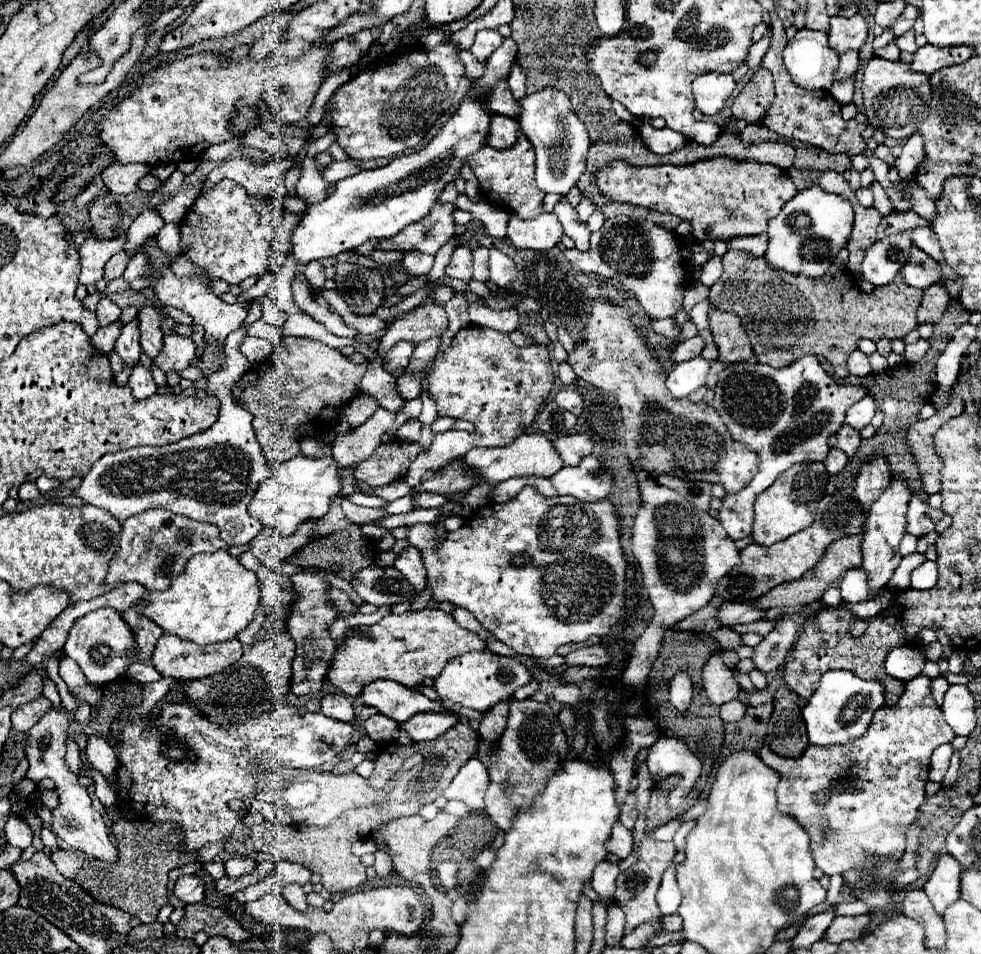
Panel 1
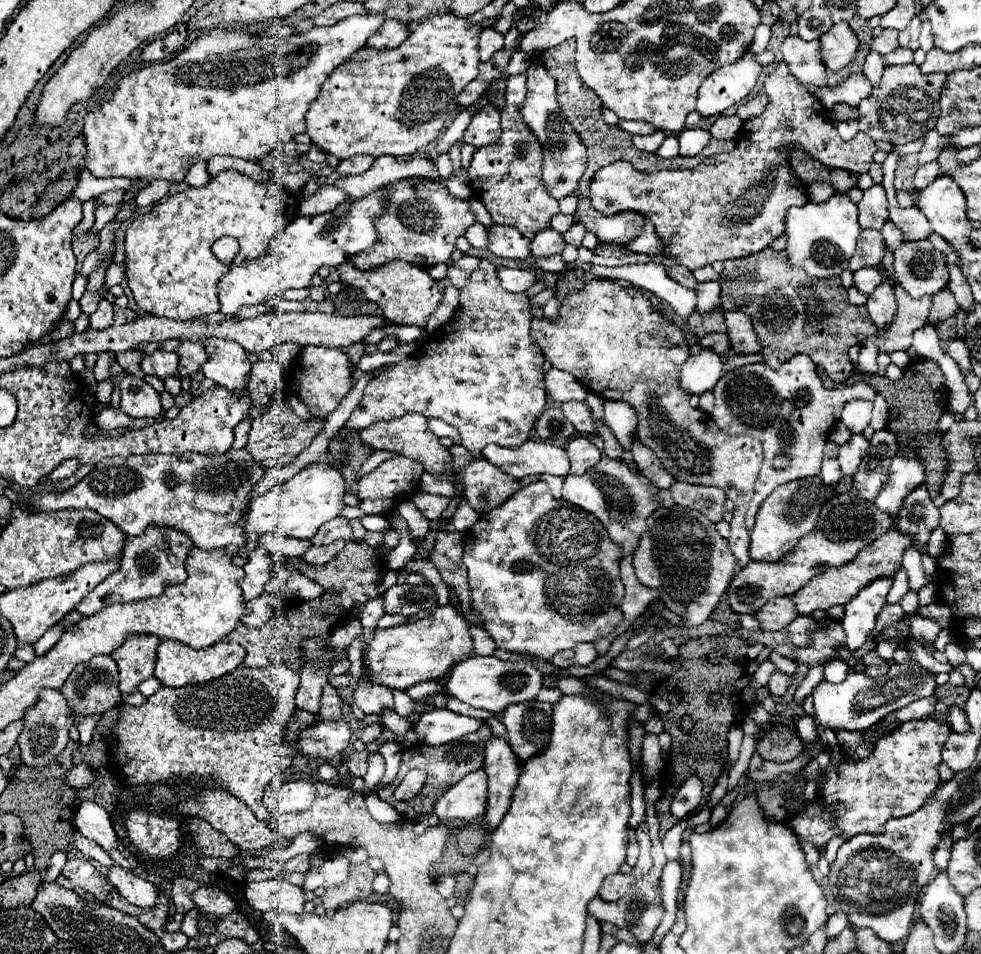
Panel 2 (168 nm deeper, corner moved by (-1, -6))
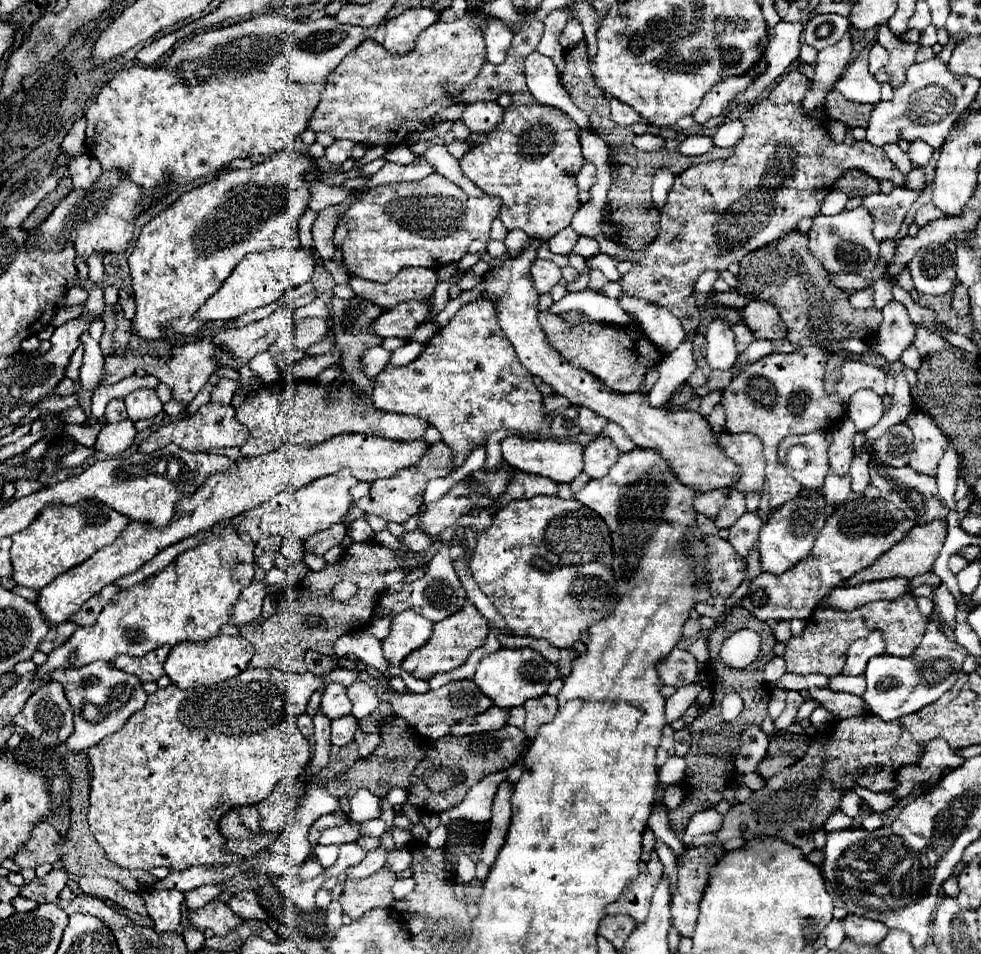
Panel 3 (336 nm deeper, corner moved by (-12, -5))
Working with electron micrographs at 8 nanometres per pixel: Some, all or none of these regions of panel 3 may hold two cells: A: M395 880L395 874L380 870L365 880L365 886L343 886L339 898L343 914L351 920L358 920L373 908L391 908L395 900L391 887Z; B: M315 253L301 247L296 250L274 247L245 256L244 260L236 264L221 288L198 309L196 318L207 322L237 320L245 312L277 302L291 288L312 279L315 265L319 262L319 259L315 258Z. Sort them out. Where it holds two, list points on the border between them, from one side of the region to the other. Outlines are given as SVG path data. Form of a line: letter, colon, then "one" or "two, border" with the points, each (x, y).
A: one
B: one

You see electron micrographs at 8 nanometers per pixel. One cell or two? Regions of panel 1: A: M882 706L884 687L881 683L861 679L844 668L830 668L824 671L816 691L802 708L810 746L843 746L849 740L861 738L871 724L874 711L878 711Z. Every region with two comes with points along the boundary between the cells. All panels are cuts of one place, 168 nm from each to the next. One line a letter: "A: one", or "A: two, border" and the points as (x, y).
A: one

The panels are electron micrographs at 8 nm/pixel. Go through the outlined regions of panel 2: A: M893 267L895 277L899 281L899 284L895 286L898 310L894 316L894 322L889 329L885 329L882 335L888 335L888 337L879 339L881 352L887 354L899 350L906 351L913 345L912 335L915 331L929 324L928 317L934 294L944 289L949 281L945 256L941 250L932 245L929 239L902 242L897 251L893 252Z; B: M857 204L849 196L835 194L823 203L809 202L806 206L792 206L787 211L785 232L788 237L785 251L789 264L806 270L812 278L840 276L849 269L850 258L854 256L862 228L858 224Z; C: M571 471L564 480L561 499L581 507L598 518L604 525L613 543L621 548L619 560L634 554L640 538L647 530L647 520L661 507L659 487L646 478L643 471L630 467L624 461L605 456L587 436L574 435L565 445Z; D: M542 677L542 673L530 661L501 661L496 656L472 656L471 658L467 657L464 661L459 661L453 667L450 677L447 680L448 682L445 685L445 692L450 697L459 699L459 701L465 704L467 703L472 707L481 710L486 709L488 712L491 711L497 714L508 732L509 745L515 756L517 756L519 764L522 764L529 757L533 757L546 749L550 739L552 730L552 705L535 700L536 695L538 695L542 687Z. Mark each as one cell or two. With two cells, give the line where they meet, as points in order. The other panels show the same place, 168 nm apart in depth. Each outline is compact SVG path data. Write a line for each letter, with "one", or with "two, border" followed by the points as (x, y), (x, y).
A: two, border (898, 285), (914, 298), (925, 294), (932, 296)
B: one
C: two, border (604, 455), (582, 474), (570, 474)
D: two, border (534, 700), (512, 703), (498, 715)

